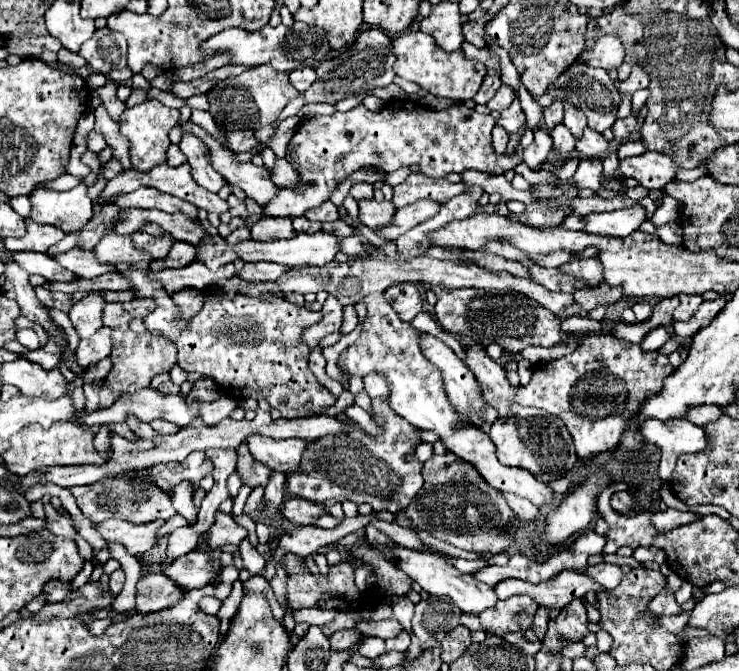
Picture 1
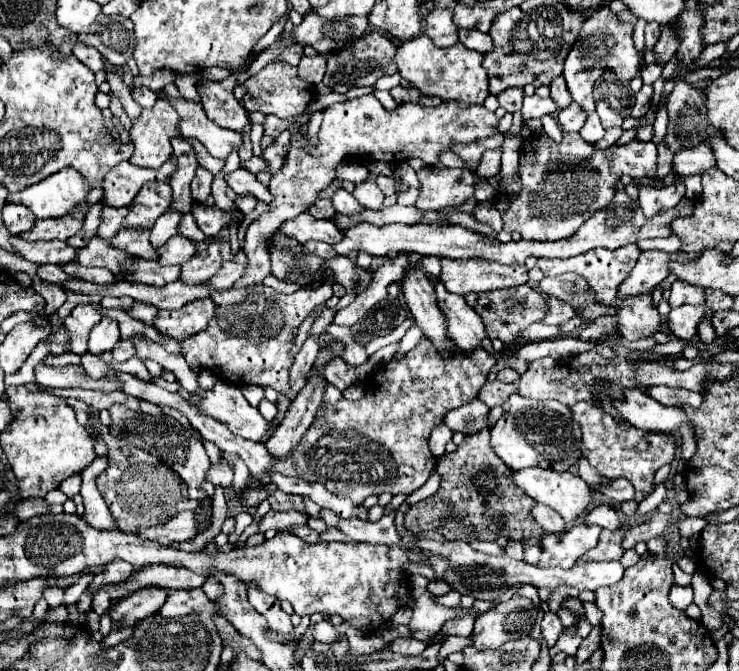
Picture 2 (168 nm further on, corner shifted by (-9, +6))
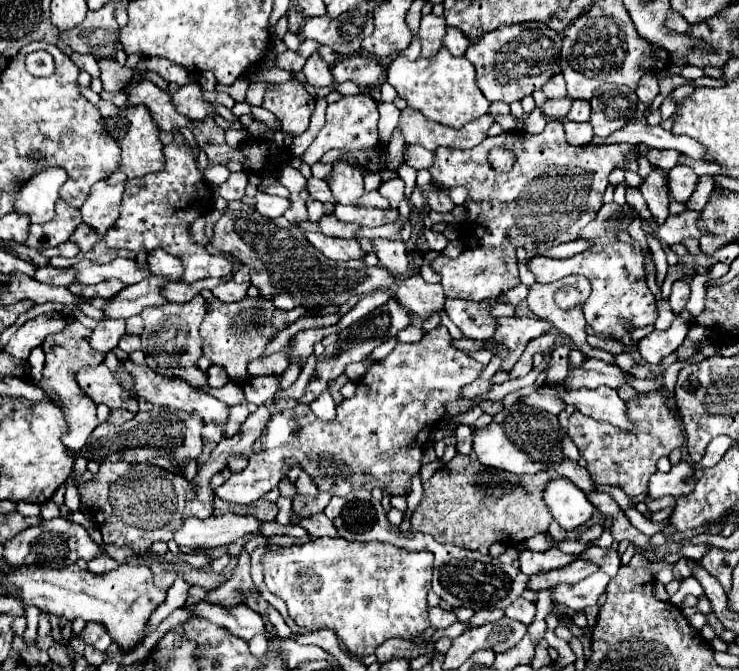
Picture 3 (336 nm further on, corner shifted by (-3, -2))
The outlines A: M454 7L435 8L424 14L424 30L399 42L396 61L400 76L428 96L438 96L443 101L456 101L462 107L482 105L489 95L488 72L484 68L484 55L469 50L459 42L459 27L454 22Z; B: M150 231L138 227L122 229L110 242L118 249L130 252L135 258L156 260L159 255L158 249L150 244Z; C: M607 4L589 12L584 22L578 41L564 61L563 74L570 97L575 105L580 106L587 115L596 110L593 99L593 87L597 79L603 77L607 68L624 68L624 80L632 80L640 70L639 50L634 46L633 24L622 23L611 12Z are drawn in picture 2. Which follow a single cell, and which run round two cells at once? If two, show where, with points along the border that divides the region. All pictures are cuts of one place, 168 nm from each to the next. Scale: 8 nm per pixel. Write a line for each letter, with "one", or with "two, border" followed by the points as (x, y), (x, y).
A: two, border (423, 30), (431, 41), (440, 47), (450, 47), (458, 42)
B: one
C: one

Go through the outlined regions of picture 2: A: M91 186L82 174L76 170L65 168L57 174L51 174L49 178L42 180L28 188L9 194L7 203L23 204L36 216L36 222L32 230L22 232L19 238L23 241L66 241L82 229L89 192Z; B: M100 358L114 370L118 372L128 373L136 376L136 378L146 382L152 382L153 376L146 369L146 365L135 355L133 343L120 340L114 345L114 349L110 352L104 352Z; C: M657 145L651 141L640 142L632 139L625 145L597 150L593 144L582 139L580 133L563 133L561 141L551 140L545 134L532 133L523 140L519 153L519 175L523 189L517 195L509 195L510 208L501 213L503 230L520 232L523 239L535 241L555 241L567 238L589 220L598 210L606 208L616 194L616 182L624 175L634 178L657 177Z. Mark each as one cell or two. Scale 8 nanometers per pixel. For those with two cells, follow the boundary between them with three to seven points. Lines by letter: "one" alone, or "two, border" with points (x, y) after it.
A: two, border (84, 212), (72, 209), (60, 217), (37, 219)
B: two, border (111, 351), (111, 358), (118, 362), (125, 361), (132, 355), (135, 355)
C: one

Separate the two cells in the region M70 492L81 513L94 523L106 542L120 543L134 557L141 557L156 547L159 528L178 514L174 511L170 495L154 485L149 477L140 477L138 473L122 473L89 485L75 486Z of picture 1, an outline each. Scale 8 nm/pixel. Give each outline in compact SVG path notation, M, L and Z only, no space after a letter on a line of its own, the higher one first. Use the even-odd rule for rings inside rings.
M122 473L89 485L75 486L70 492L81 513L95 526L109 518L118 518L132 524L145 524L157 519L167 521L178 514L174 511L170 495L166 495L162 488L154 485L149 477L140 477L138 473Z
M109 518L95 527L106 542L120 543L130 556L141 557L158 545L157 533L165 522L157 519L145 524L132 524L118 518Z

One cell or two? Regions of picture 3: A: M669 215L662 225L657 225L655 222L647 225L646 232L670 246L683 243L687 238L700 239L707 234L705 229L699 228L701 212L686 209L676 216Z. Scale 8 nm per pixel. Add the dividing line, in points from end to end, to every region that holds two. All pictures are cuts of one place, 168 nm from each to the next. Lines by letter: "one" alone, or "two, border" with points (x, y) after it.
A: one

